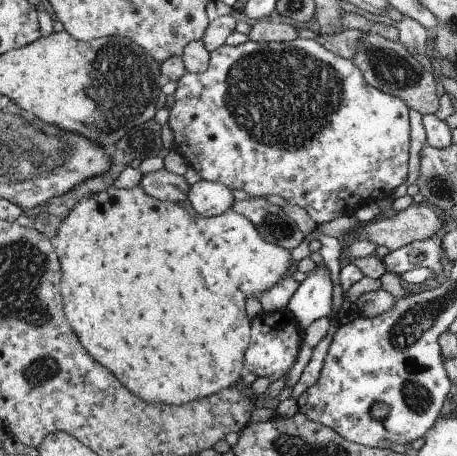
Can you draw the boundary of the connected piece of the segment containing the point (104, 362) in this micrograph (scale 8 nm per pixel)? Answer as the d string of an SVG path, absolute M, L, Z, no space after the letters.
M111 185L105 190L75 202L67 216L57 224L57 234L53 236L51 244L60 264L60 295L66 322L69 323L89 356L113 374L119 380L119 384L127 388L133 396L153 404L177 406L229 388L243 376L245 348L250 335L250 321L245 315L243 294L237 290L237 286L233 286L227 276L222 251L218 250L208 238L201 236L194 217L177 203L151 198L141 190L139 185L127 189L119 189Z

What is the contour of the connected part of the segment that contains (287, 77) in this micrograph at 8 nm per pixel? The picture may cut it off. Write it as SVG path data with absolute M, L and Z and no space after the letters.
M296 38L282 43L253 42L247 40L239 45L221 45L210 52L208 66L203 72L193 74L186 72L178 78L177 86L172 92L170 110L166 121L172 134L173 148L183 156L186 163L200 178L217 181L230 190L243 190L248 196L281 196L289 204L304 210L316 225L329 222L339 216L351 216L365 204L376 203L389 197L393 190L407 178L409 160L409 118L408 106L391 94L373 88L363 80L355 64L346 57L337 56L325 50L312 39Z

